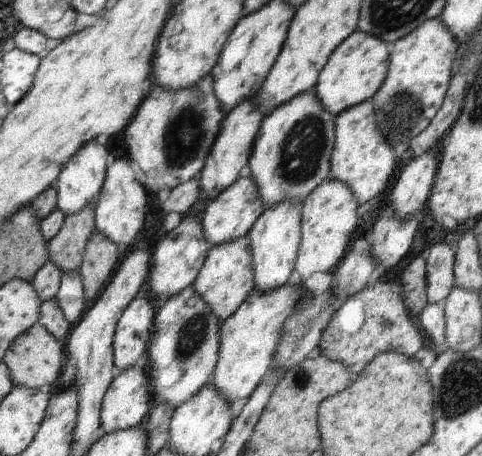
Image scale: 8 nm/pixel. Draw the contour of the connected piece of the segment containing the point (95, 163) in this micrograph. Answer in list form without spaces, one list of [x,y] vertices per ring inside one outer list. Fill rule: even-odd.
[[[92,141],[85,144],[73,157],[67,162],[64,170],[60,173],[59,179],[55,183],[58,193],[58,208],[42,219],[41,231],[48,241],[52,240],[62,229],[66,222],[66,216],[81,211],[85,206],[94,203],[96,195],[103,190],[104,181],[108,173],[110,163],[107,163],[109,151],[105,149],[106,145],[99,145]]]

